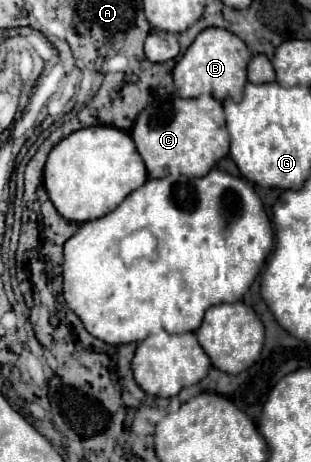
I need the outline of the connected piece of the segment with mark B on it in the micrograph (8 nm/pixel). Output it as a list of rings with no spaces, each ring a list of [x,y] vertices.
[[[222,28],[204,30],[202,34],[198,34],[198,38],[192,42],[192,46],[186,50],[186,54],[180,58],[180,62],[174,68],[176,96],[198,98],[204,96],[206,92],[212,92],[216,100],[236,98],[236,102],[240,102],[250,58],[252,58],[250,50],[236,34]]]

